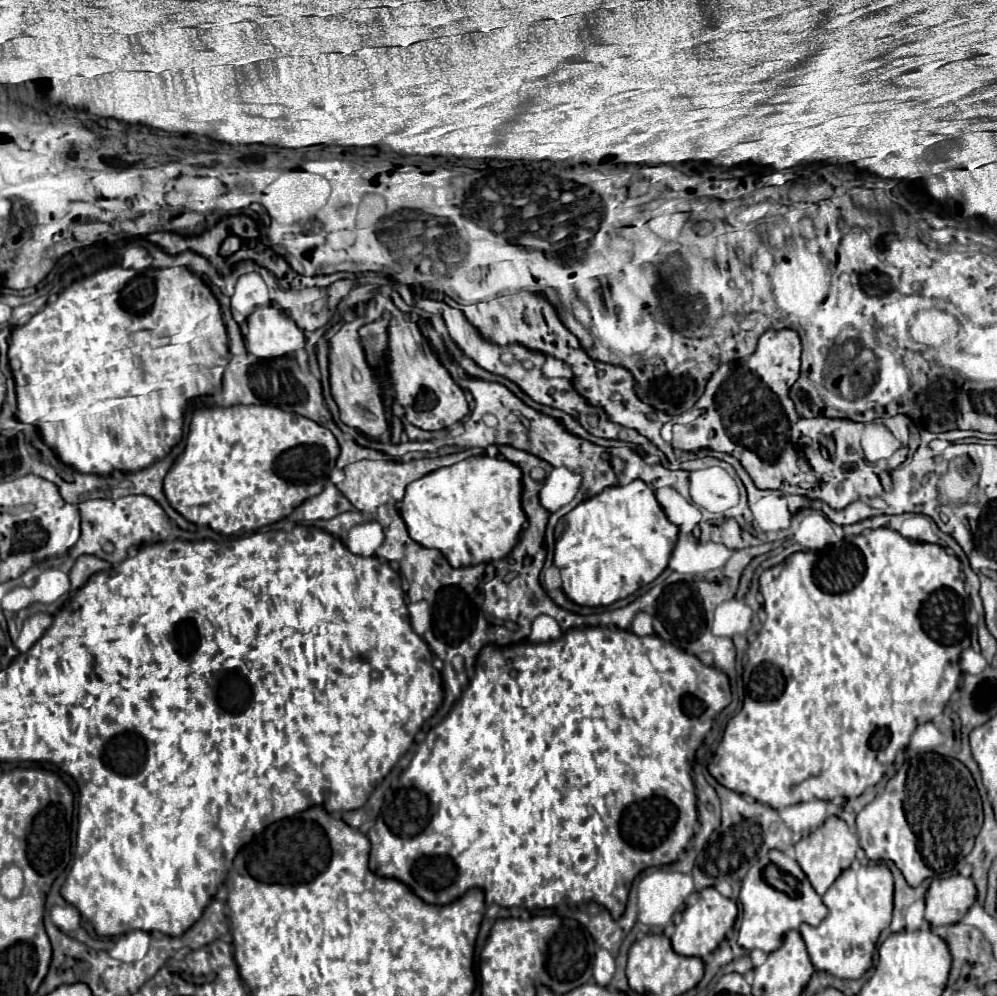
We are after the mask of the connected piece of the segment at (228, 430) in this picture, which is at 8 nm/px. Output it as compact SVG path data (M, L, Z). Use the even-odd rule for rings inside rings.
M232 405L232 407L214 407L214 409L204 409L204 411L198 411L194 413L192 421L190 421L190 431L188 431L188 437L186 437L186 449L184 453L174 461L174 465L170 467L170 471L166 473L164 477L164 493L166 493L166 499L170 501L172 509L178 511L184 519L188 519L190 523L196 523L196 525L206 525L210 527L212 531L216 533L222 533L222 535L238 535L238 533L252 533L252 531L258 531L260 527L266 527L266 525L272 525L284 517L288 517L300 503L304 503L306 499L318 495L322 489L324 489L324 483L326 483L326 477L328 477L328 471L334 467L336 463L336 457L338 457L338 443L336 443L336 437L322 425L310 421L310 419L304 419L296 413L286 413L286 411L280 411L278 407L272 407L272 405Z

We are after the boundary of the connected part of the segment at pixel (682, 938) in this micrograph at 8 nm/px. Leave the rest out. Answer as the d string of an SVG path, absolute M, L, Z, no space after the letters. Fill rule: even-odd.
M708 887L708 891L700 891L696 903L692 907L686 907L686 911L682 913L682 921L676 925L676 931L670 939L672 949L678 955L686 955L686 957L704 957L712 953L726 937L726 933L732 929L736 921L736 913L738 913L736 903L720 895L714 887Z

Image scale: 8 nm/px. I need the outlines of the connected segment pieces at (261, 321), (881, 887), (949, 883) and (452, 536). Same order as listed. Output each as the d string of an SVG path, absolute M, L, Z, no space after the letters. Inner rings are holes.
M258 307L248 317L246 349L258 359L274 359L304 349L304 333L278 307Z
M886 865L844 869L822 897L828 907L828 917L818 927L800 927L812 965L818 971L828 971L840 979L860 979L872 965L872 955L880 933L892 921L892 895L894 881Z
M970 877L934 879L926 893L926 921L932 927L954 925L962 921L970 905L976 901L976 887Z
M478 455L442 467L412 481L400 505L410 537L428 549L438 549L452 567L480 565L512 551L524 525L520 507L522 471L506 459Z

